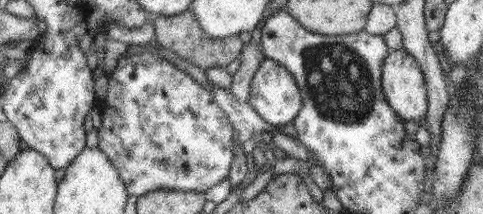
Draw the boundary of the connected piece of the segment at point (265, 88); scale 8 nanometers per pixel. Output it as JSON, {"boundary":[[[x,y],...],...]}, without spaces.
{"boundary":[[[264,58],[250,81],[248,104],[267,123],[276,127],[284,127],[292,123],[299,114],[302,97],[292,73],[280,63]]]}

